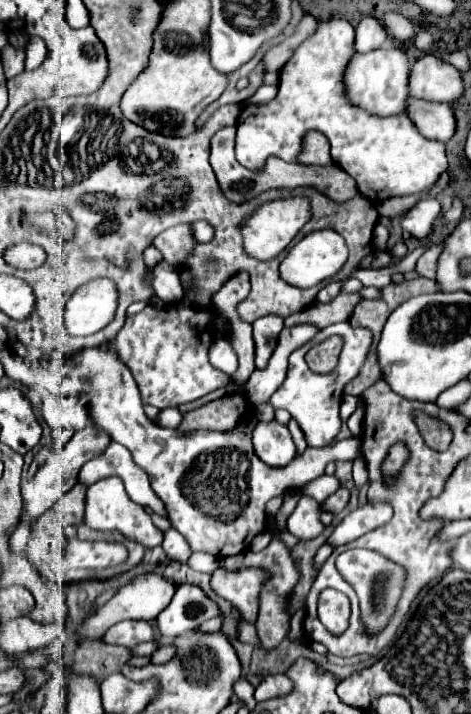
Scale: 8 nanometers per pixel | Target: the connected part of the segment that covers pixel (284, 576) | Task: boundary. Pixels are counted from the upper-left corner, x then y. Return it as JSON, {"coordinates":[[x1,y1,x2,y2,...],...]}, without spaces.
{"coordinates":[[291,492,291,494,285,494,283,496,285,502,281,506,281,510,275,514,275,530,273,530,273,536,271,536,271,542,265,550,261,552,252,552,248,550,241,552,235,556,229,556,225,560,221,560,219,564,227,570,239,570,243,566,261,566,261,568,267,568,273,576,271,580,263,586,263,592,261,592,261,608,259,608,259,620,257,620,257,634,259,634,259,640,261,640,261,646,271,650,275,646,281,644,281,640,287,636,287,632,291,630,291,614,289,614,289,604,291,604,291,594,293,594,293,588,299,580,299,572,295,570,295,564,293,564,293,558,291,558,291,550,285,546,285,542,277,536,281,532,287,530,285,526,285,518,289,518,289,512,295,510,299,498,301,498,301,492]]}

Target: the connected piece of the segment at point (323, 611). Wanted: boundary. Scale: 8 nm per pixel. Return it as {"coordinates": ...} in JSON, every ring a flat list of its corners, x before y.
{"coordinates":[[323,590,319,596,319,620,333,634,341,634,349,620,349,600,339,590]]}

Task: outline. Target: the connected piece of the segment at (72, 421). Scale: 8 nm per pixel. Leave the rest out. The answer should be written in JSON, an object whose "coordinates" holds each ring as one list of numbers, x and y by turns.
{"coordinates":[[41,398,41,414,51,428,81,430,89,426,89,408,77,398]]}

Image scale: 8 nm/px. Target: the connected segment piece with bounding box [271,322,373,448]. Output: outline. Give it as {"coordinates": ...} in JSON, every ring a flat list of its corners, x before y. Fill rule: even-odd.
{"coordinates":[[337,322,331,324,323,330,317,332,317,336,313,340,309,340,307,344,303,344,301,348,297,348,295,352,291,352,289,356,289,370,287,370,287,378,281,384,281,388,271,396,271,404,273,408,283,408,287,410,297,424,301,426,307,446,311,448,323,448,335,442,339,430,341,430,341,418,339,418,339,404,341,404,341,396,343,396,343,388,361,372,361,366,365,364,367,352,371,348,373,342,373,332,369,328,353,328,349,322],[339,334,343,336,345,344,339,356,339,366,331,372,331,374,315,374,307,368,305,364,305,352,309,348,313,348,315,344,323,342,325,338]]}

